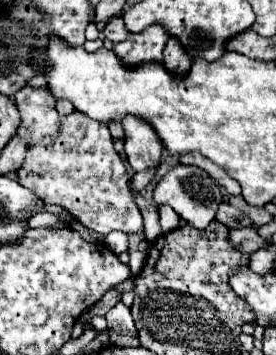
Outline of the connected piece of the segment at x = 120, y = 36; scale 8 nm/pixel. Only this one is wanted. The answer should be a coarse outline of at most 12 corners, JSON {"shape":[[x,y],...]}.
{"shape":[[115,16],[103,34],[113,44],[123,42],[129,30],[123,18]]}

